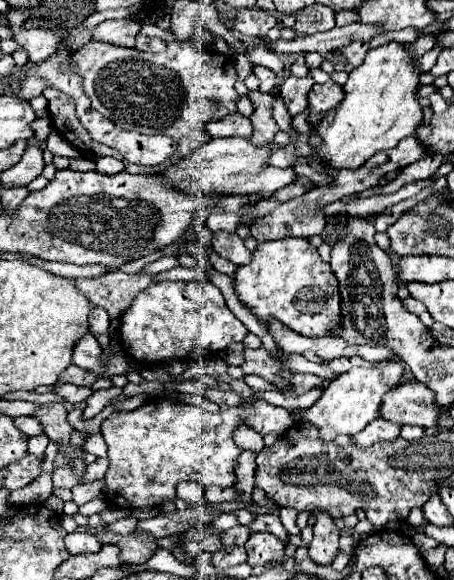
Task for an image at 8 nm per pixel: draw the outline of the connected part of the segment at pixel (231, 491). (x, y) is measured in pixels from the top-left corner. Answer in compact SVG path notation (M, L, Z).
M210 486L205 489L204 497L210 504L231 502L236 500L237 491L234 487L222 489L218 486Z

